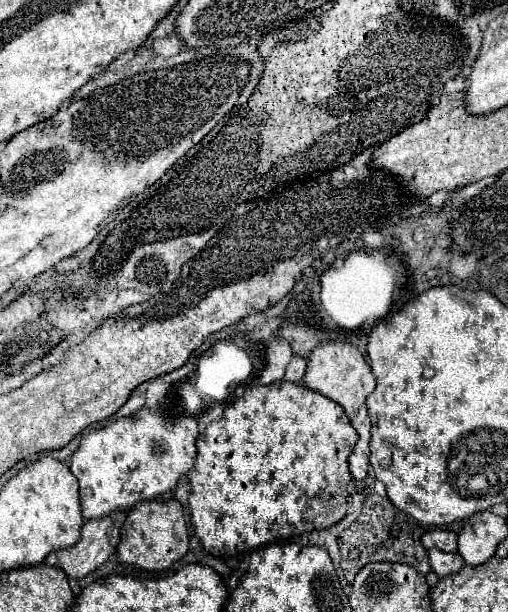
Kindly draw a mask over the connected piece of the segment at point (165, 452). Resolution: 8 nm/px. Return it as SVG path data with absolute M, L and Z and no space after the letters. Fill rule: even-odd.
M141 408L133 416L91 430L69 462L73 476L79 480L83 518L97 520L111 512L129 512L137 502L169 492L193 468L197 438L195 416L165 416L151 408Z

